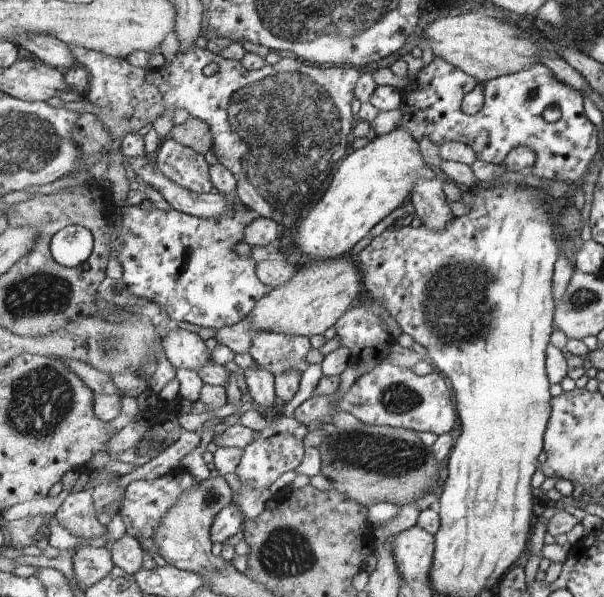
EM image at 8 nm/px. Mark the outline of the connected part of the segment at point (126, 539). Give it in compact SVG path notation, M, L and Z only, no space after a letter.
M128 532L114 542L111 552L115 566L134 576L142 569L147 557L144 546Z

